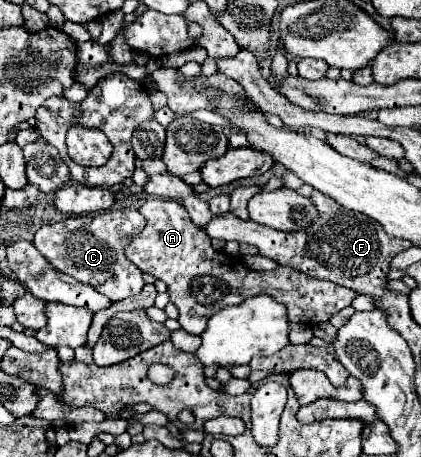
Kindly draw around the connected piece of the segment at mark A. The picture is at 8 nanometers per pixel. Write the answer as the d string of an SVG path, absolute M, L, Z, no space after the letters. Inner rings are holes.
M147 199L139 213L147 219L147 225L125 249L125 255L141 271L147 271L167 283L167 293L171 297L171 303L177 305L179 323L187 333L201 335L213 313L229 305L239 305L247 297L257 297L263 293L271 295L275 301L287 307L289 321L303 325L327 321L333 313L351 305L355 297L355 291L347 287L319 281L291 267L277 265L273 271L253 271L245 267L245 263L237 259L233 261L223 251L215 251L211 247L211 239L207 237L205 229L199 229L183 209L183 205L177 201ZM215 279L227 285L227 293L219 293L215 289Z

